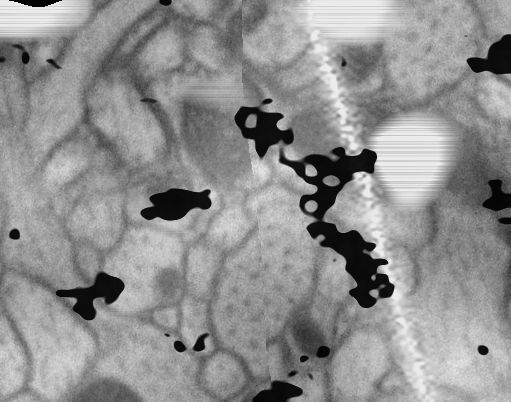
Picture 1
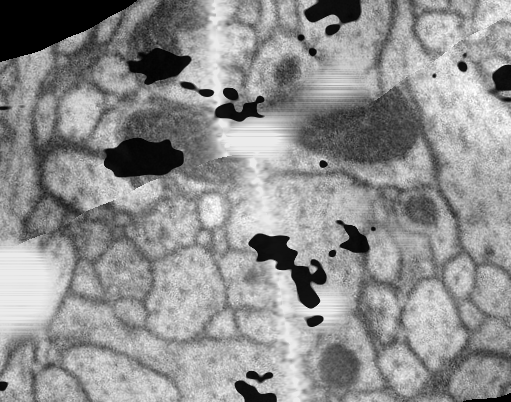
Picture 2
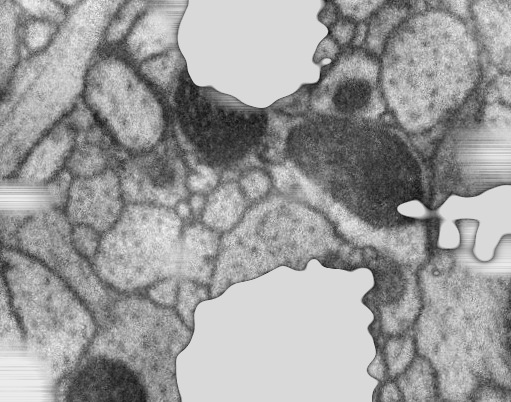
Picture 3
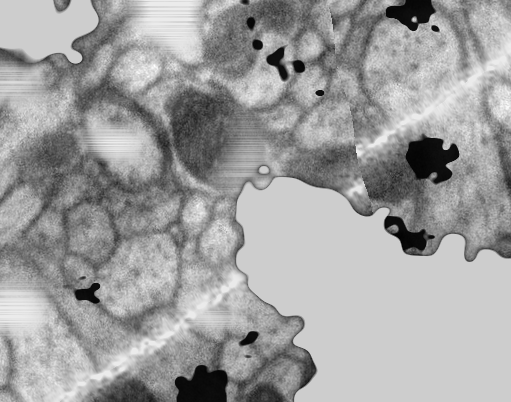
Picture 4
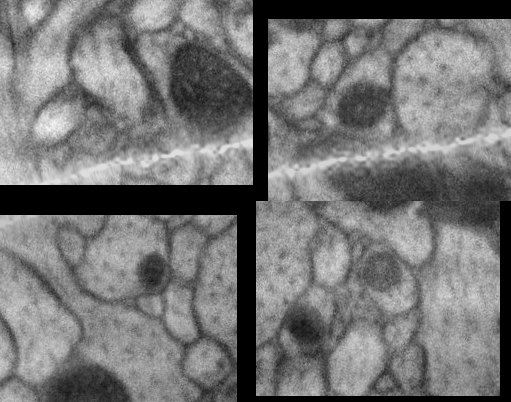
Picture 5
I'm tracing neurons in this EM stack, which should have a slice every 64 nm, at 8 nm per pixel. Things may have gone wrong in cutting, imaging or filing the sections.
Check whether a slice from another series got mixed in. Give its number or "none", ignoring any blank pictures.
none

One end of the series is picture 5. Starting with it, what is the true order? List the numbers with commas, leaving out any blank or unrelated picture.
5, 1, 3, 2, 4

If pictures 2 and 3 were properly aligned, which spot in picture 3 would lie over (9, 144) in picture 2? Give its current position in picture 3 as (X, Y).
(69, 41)

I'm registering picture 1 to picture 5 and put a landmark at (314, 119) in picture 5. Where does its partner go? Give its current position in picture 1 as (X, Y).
(312, 89)

